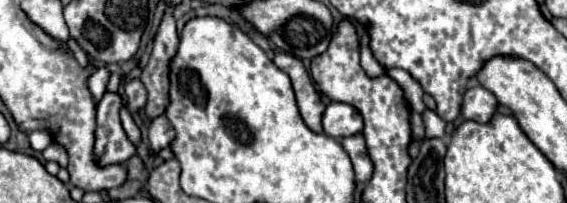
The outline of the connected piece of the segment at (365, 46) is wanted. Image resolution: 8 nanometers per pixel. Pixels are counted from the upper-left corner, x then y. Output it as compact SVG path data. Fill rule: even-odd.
M369 23L361 25L361 67L367 71L369 77L377 77L383 75L385 69L377 63L377 59L373 59L373 53L369 51L369 35L365 35L365 31L369 31Z

